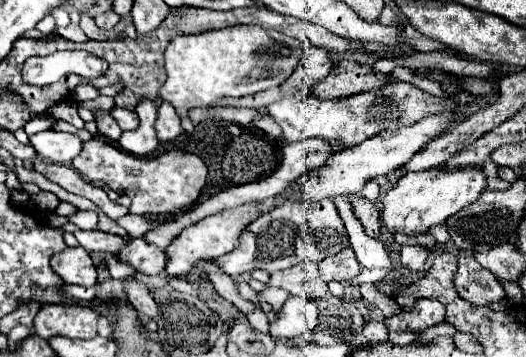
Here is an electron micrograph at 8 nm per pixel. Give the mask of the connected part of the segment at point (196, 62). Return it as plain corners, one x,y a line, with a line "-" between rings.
233,26
201,34
181,34
165,50
167,80
159,98
171,102
175,110
211,106
221,96
249,96
285,82
303,60
307,46
283,32
259,26

